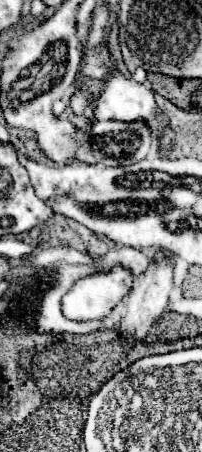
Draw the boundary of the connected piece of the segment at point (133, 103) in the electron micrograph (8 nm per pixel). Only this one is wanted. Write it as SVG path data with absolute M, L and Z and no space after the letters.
M114 69L112 79L104 83L102 93L96 97L98 105L92 109L96 119L118 119L118 121L134 121L146 119L148 125L164 125L168 127L168 119L156 109L154 93L134 79L124 79Z

